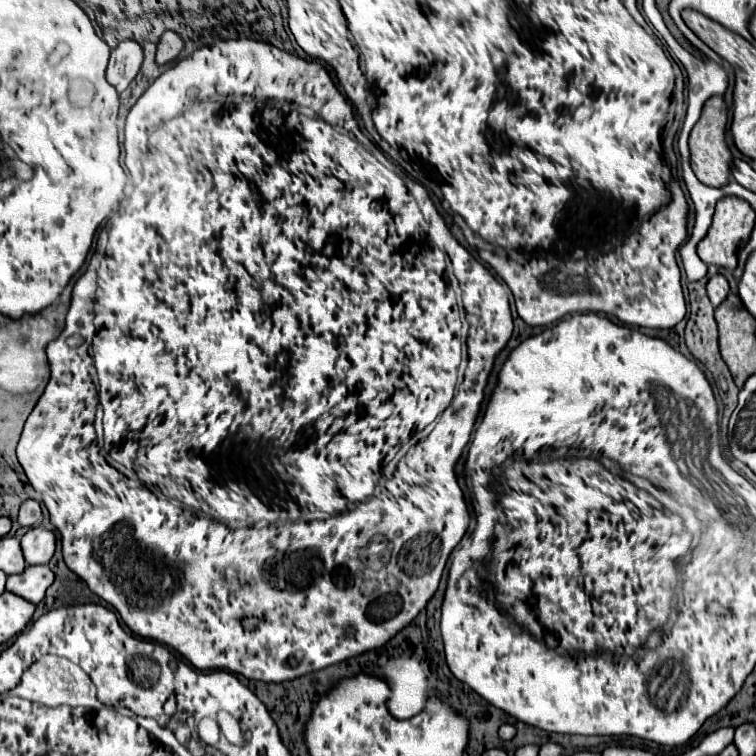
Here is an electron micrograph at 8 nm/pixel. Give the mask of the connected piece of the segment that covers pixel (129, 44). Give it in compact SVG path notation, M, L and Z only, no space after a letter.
M123 40L111 52L107 80L117 88L117 92L123 92L133 82L133 78L139 74L141 66L143 66L141 44L135 40Z

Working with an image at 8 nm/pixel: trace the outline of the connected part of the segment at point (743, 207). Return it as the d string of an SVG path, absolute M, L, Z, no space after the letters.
M725 196L723 200L717 202L713 224L711 224L705 240L699 242L699 246L697 246L699 258L705 264L715 264L715 266L721 266L721 268L735 270L735 266L737 266L737 252L739 252L741 246L747 244L753 226L755 226L755 210L741 198Z

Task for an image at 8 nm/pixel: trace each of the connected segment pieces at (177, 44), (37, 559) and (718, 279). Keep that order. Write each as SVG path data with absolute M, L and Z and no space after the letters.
M173 30L165 32L157 46L157 64L167 64L167 62L175 60L183 48L185 48L183 38L177 32L173 32Z
M29 528L21 538L21 548L27 564L49 564L57 548L57 538L47 528Z
M717 274L717 276L709 278L709 282L707 282L707 294L709 294L711 304L719 306L727 298L727 294L729 294L729 284L727 284L725 276Z

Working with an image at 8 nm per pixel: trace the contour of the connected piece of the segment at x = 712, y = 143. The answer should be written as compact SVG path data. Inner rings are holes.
M723 96L709 98L709 102L705 102L705 110L701 114L701 120L691 130L689 148L691 148L693 172L697 174L697 178L703 184L713 186L713 188L725 186L729 182L729 178L731 178L733 156L731 156L731 150L729 150L729 146L725 142L725 128L727 128L727 104L725 104Z

